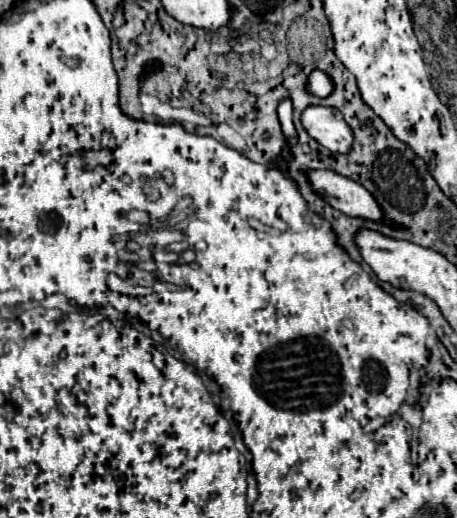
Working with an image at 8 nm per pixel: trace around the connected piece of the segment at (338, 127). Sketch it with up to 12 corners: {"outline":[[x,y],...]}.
{"outline":[[327,106],[301,112],[307,134],[331,152],[349,152],[353,132]]}

